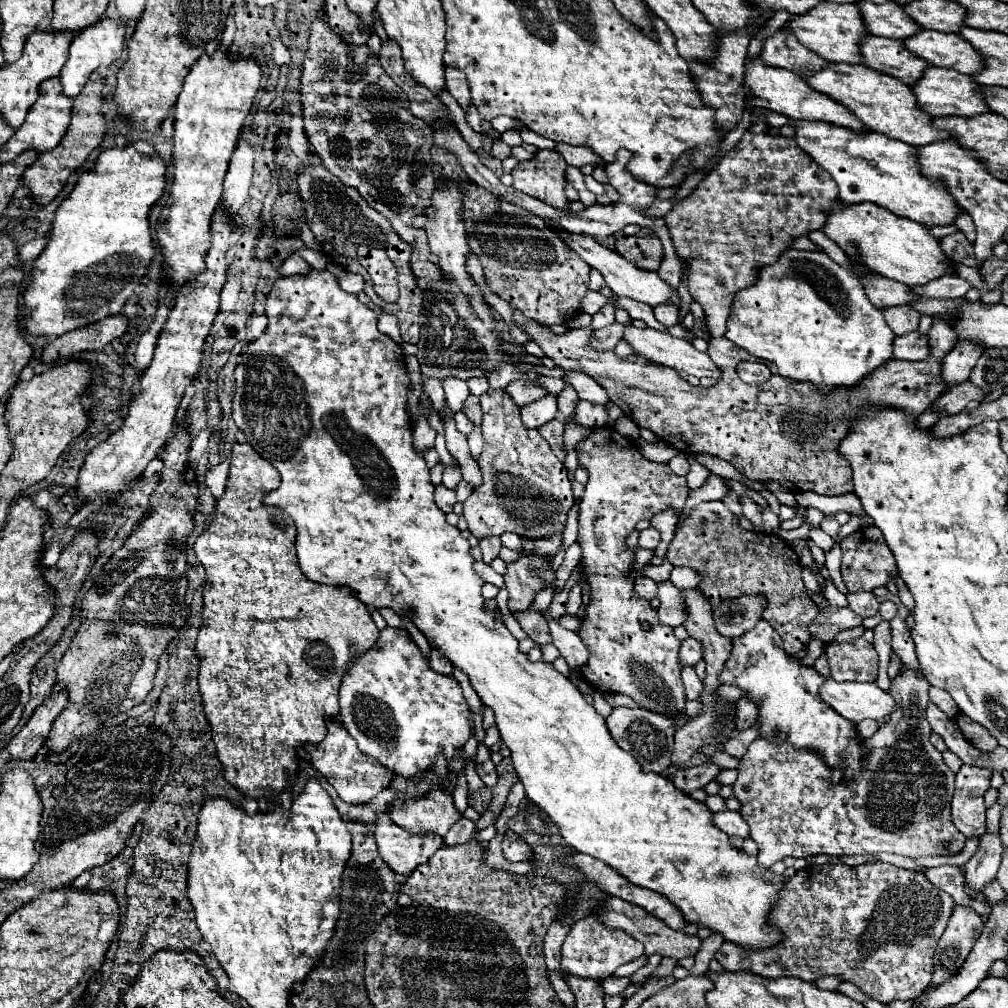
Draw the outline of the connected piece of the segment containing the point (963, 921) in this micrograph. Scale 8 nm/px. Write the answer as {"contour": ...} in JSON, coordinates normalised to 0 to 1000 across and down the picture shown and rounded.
{"contour":[[[946,898],[946,904],[940,912],[940,920],[933,930],[929,939],[929,955],[938,961],[952,959],[960,945],[964,943],[968,932],[972,930],[976,920],[974,910],[960,898]]]}

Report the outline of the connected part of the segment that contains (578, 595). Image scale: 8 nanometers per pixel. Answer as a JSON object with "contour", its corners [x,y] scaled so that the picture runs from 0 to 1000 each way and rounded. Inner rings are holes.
{"contour":[[[572,578],[565,584],[563,596],[562,596],[562,608],[563,610],[573,610],[575,602],[577,602],[577,581]]]}

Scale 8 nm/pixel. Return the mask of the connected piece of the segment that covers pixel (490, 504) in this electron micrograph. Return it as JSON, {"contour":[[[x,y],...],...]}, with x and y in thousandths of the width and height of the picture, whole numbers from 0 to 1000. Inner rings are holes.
{"contour":[[[482,388],[476,394],[476,402],[480,408],[478,416],[478,432],[480,432],[480,445],[474,451],[474,461],[478,467],[478,479],[470,483],[468,491],[458,499],[460,501],[460,515],[464,517],[464,525],[470,533],[478,535],[482,531],[496,533],[498,529],[512,529],[520,535],[540,535],[548,533],[552,529],[558,529],[562,523],[562,513],[567,501],[571,499],[567,481],[563,477],[562,463],[552,455],[542,436],[530,428],[524,426],[516,416],[516,404],[502,392],[502,388]]]}

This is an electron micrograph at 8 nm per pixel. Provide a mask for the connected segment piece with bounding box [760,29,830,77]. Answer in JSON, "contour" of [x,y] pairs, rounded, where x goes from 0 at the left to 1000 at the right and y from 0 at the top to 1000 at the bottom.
{"contour":[[[774,29],[768,35],[758,37],[754,59],[762,66],[782,68],[794,72],[796,76],[808,74],[808,70],[815,70],[823,64],[823,61],[817,61],[808,51],[802,51],[782,29]]]}

